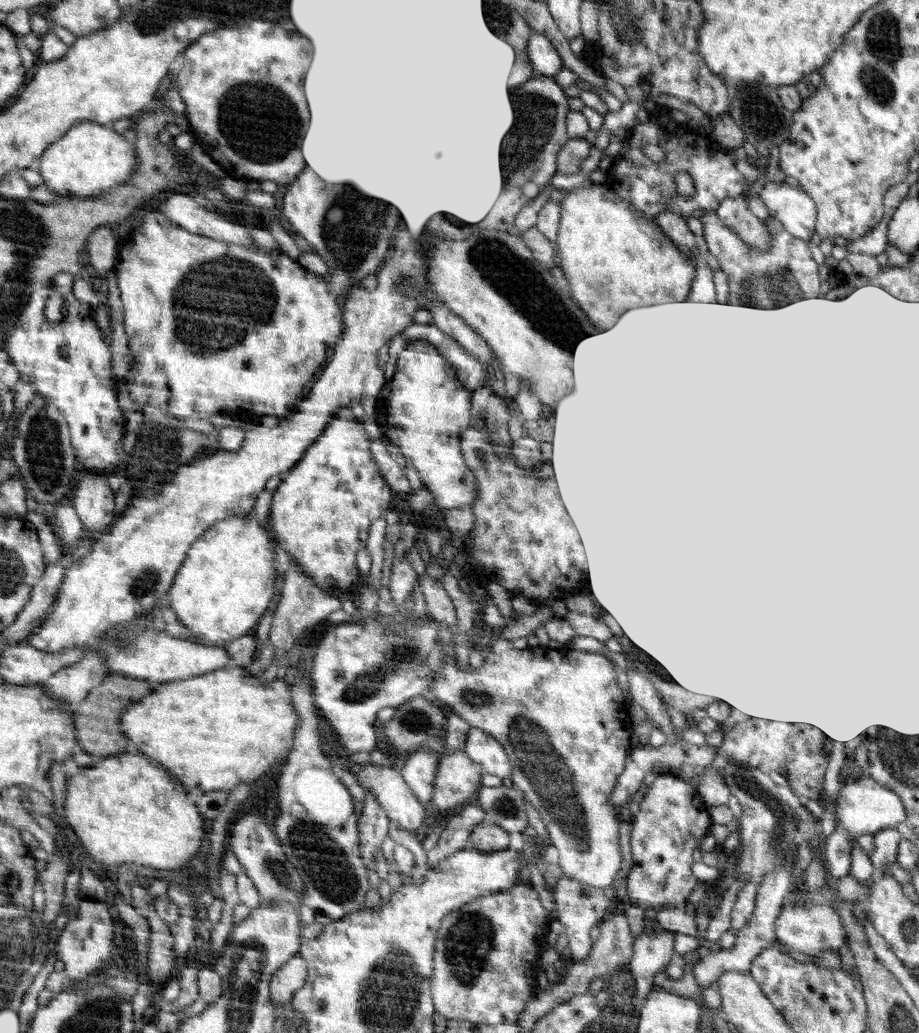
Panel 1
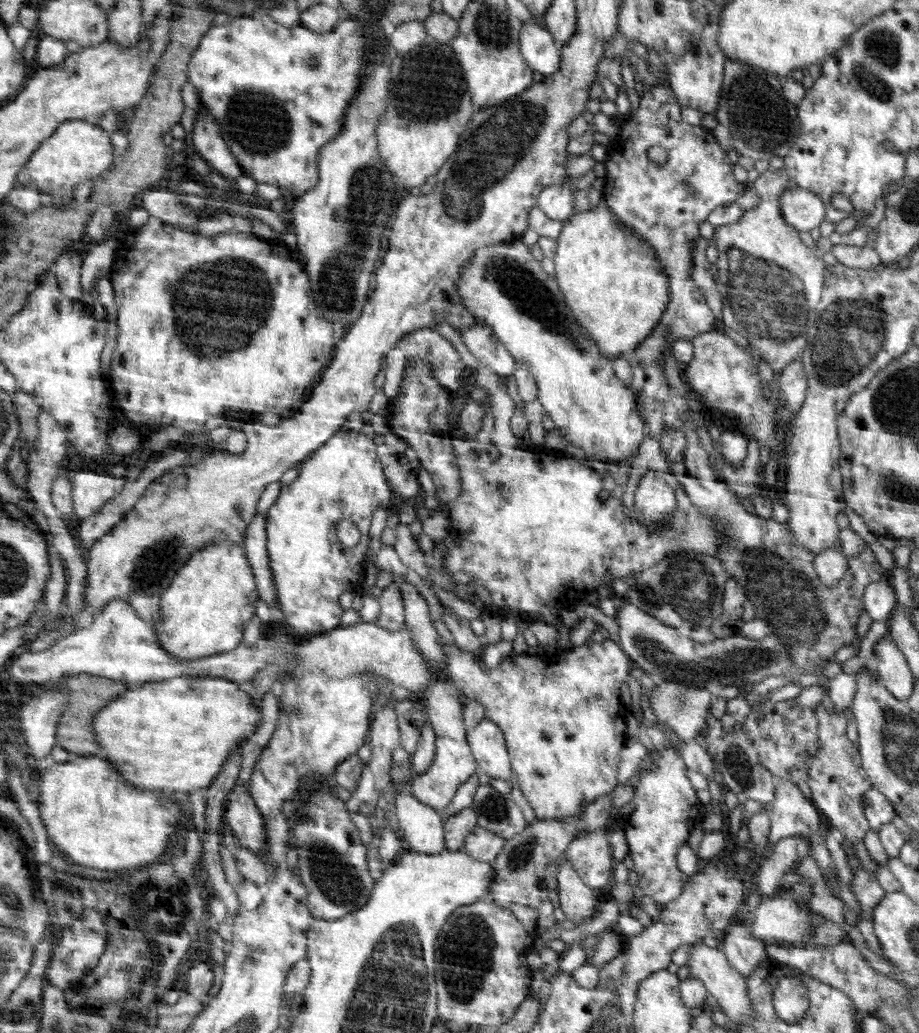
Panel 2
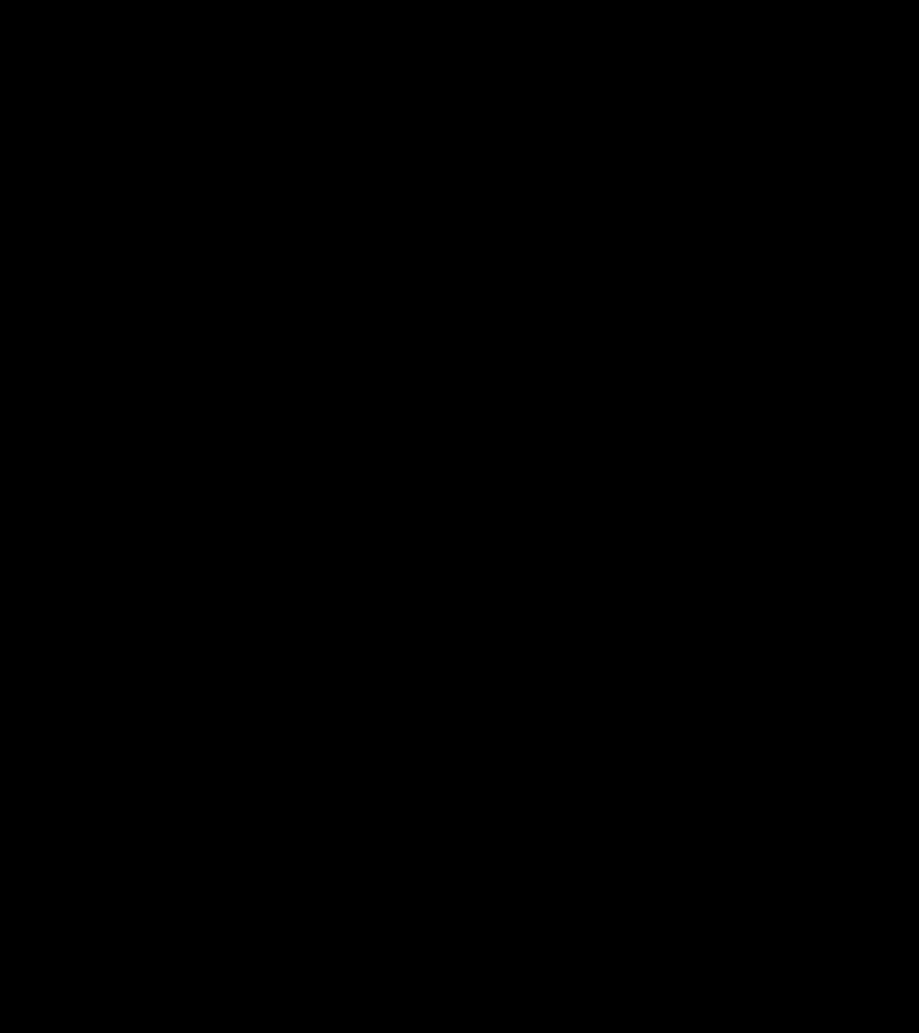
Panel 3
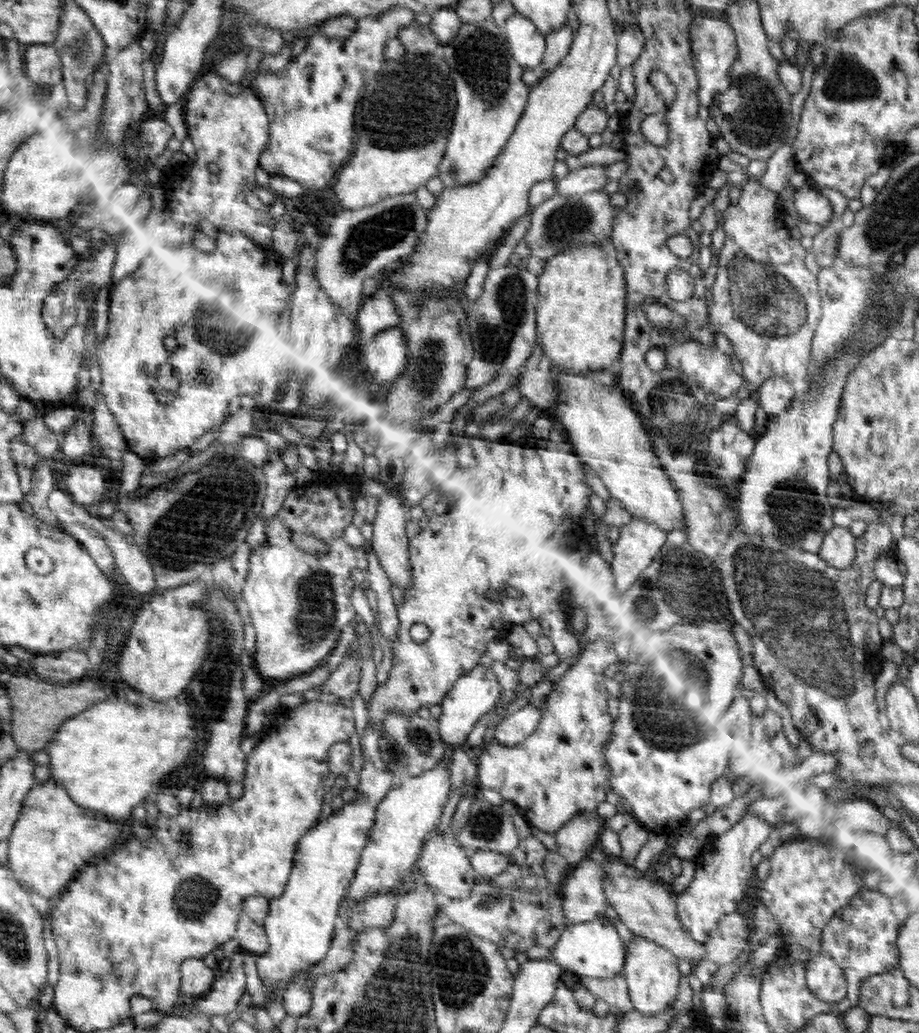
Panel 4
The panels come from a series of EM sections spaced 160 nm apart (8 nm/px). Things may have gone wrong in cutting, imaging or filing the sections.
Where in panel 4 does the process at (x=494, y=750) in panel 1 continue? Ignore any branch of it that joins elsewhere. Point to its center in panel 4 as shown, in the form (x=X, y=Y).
(x=514, y=729)

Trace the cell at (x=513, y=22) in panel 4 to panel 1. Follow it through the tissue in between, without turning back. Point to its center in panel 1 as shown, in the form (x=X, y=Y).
(x=544, y=54)

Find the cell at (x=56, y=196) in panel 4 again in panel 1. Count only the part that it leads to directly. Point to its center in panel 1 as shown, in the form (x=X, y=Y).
(x=91, y=160)

